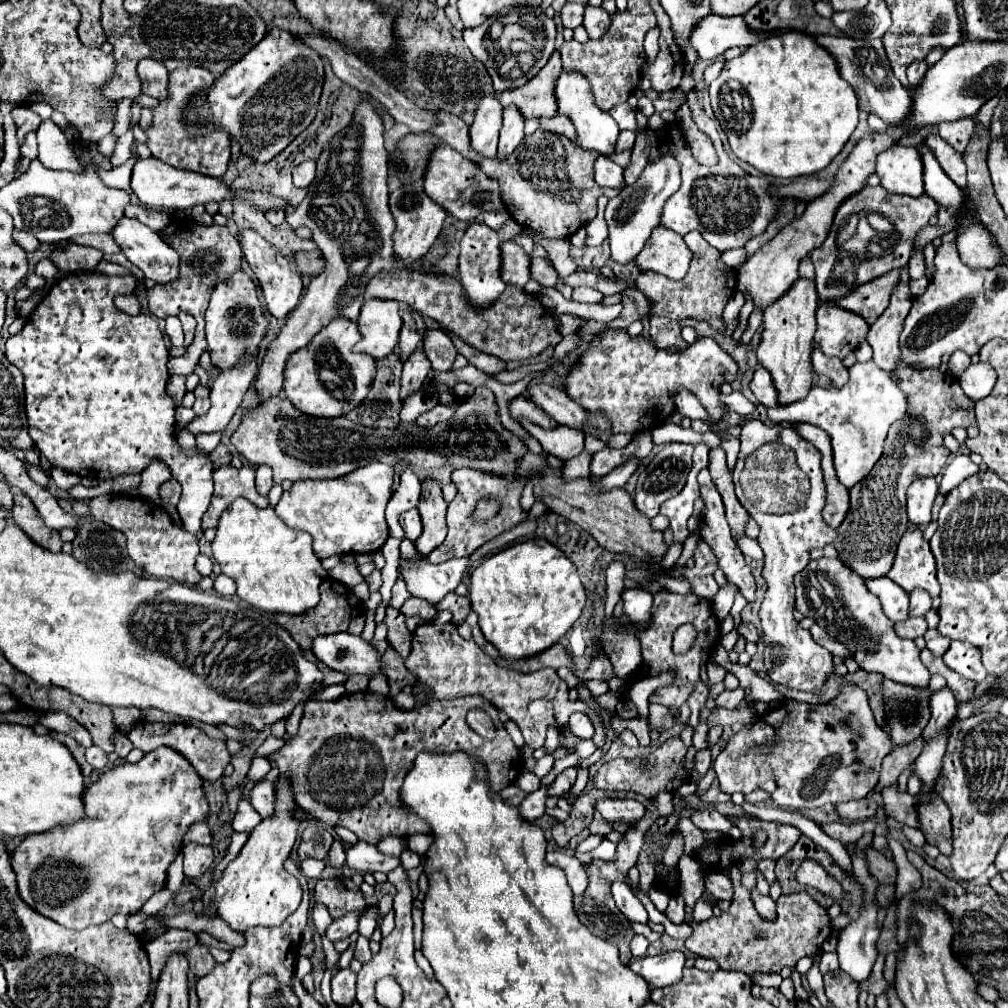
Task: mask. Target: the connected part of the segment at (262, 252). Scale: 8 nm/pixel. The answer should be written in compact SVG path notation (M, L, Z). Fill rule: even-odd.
M242 229L238 233L238 241L242 245L242 251L244 251L244 257L246 257L248 265L250 265L250 269L254 271L256 279L260 281L260 287L264 291L264 299L268 303L268 311L274 317L278 317L278 319L288 317L294 311L294 307L298 305L298 301L300 301L300 295L302 295L302 277L296 271L292 271L288 257L282 255L274 245L270 245L256 231Z

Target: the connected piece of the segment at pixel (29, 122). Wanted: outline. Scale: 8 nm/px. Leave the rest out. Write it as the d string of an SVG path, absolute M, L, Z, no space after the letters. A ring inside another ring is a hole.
M24 105L12 109L12 119L14 119L16 127L18 127L18 143L24 143L26 135L30 131L36 131L40 121L42 121L30 107L24 107Z

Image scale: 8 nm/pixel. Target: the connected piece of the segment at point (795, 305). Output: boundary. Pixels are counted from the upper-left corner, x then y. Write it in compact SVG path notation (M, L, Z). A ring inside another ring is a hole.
M800 277L784 293L784 297L776 299L764 309L764 333L756 355L758 361L772 373L772 379L776 381L776 389L780 393L780 405L804 399L812 387L814 373L810 365L810 353L816 331L816 307L818 307L818 293L814 287L814 279Z

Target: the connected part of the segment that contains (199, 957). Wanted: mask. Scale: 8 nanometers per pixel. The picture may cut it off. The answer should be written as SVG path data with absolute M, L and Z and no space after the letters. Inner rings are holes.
M194 947L194 949L188 949L188 951L182 951L188 961L190 961L190 973L188 973L188 979L190 983L196 981L196 977L202 977L204 973L208 973L208 969L212 969L212 961L214 957L210 955L210 951L206 947Z

